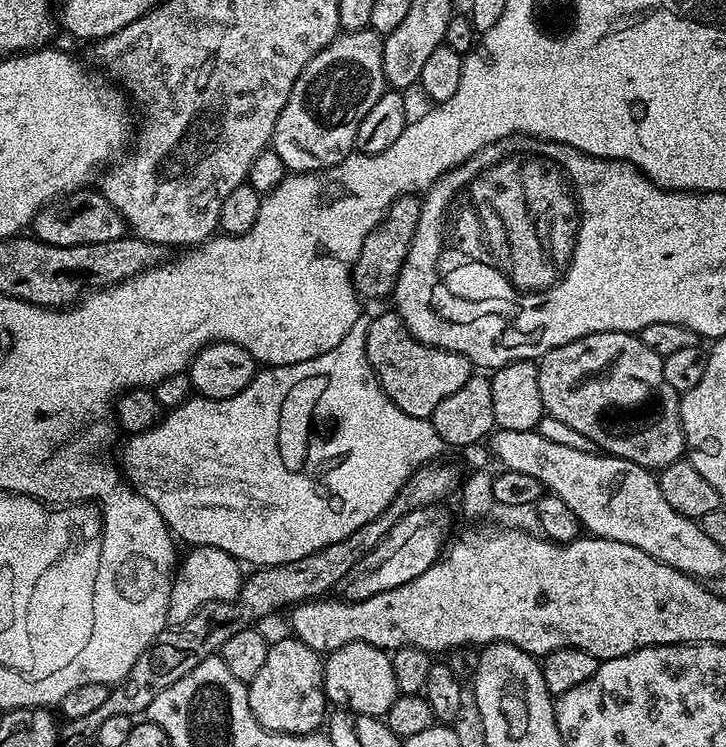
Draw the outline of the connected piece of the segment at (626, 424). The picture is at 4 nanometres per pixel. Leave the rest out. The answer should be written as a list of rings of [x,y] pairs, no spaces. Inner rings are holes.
[[[599,332],[598,334],[583,336],[574,342],[566,342],[566,346],[558,346],[554,350],[550,350],[538,361],[538,387],[542,394],[545,413],[554,418],[559,418],[561,422],[566,422],[566,426],[578,430],[578,434],[586,434],[586,438],[590,438],[590,442],[594,442],[601,453],[626,458],[630,462],[649,470],[659,470],[670,466],[675,460],[679,460],[685,455],[686,445],[682,422],[680,421],[681,393],[676,392],[674,386],[670,386],[670,382],[666,382],[666,374],[662,374],[663,365],[664,357],[654,354],[654,350],[650,350],[650,346],[646,346],[646,342],[642,342],[639,335],[630,332]]]

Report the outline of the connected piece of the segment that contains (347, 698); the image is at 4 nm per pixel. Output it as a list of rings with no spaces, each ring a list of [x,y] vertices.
[[[351,640],[346,646],[327,653],[323,661],[324,695],[329,705],[336,704],[332,706],[367,716],[387,717],[398,693],[394,682],[392,657],[385,649]]]

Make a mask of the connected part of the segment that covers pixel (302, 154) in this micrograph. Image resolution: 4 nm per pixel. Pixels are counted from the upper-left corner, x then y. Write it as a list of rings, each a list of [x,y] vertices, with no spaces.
[[[344,32],[330,41],[302,70],[298,82],[294,82],[294,90],[290,90],[290,98],[286,98],[282,114],[278,114],[270,145],[278,158],[282,158],[289,173],[322,172],[353,155],[362,118],[370,114],[370,106],[374,106],[374,102],[378,102],[378,98],[382,98],[386,91],[383,46],[384,41],[379,32]]]

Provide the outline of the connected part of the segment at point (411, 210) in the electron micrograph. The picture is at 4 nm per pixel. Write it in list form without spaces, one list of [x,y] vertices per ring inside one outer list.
[[[419,195],[400,196],[390,206],[382,223],[374,226],[374,230],[370,230],[370,234],[366,234],[366,242],[362,242],[362,250],[352,267],[352,285],[357,296],[368,301],[380,300],[383,296],[391,297],[393,295],[396,279],[406,262],[410,242],[414,238],[414,230],[418,230],[421,203]]]

